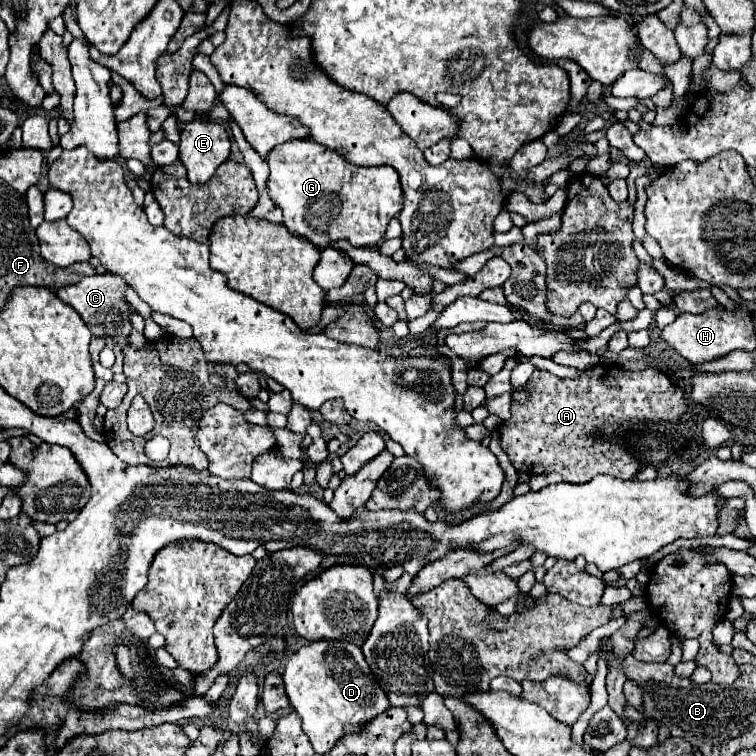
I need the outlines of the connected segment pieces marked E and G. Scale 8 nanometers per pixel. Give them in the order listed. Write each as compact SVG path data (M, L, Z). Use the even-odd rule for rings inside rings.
M195 118L181 130L179 160L193 184L207 182L219 164L229 158L231 140L227 130L209 118Z
M309 138L275 146L275 150L267 154L267 164L271 168L267 192L275 206L283 210L283 224L287 230L297 236L305 236L319 248L325 248L327 242L335 242L339 238L347 238L353 246L375 246L379 240L383 240L389 220L403 208L403 188L393 166L355 166L337 150L327 150L327 146Z

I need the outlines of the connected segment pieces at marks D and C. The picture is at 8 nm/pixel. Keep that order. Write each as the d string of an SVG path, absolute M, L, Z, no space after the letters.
M323 640L299 648L287 660L283 682L291 706L303 720L303 732L309 736L317 754L325 754L339 738L357 732L389 706L389 700L383 688L375 682L361 648L351 642Z
M115 274L85 276L79 284L65 286L65 288L57 290L57 296L65 304L69 304L71 308L75 308L79 312L79 316L89 326L89 330L91 330L93 336L111 338L121 348L127 348L127 344L129 344L129 334L133 330L131 316L135 314L133 306L127 302L125 294L127 294L127 284L123 282L123 278L119 278Z

